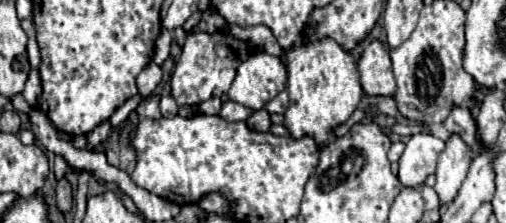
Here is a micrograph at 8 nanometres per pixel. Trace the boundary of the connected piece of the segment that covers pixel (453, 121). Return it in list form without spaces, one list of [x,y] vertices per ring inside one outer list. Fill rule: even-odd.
[[[453,108],[453,112],[451,112],[449,118],[445,120],[445,128],[447,128],[451,134],[459,134],[461,140],[465,140],[465,144],[473,148],[473,152],[481,154],[481,152],[487,150],[487,148],[479,146],[479,142],[477,142],[477,138],[475,138],[477,126],[475,126],[475,120],[473,120],[473,116],[471,116],[469,110],[465,110],[465,108]]]

